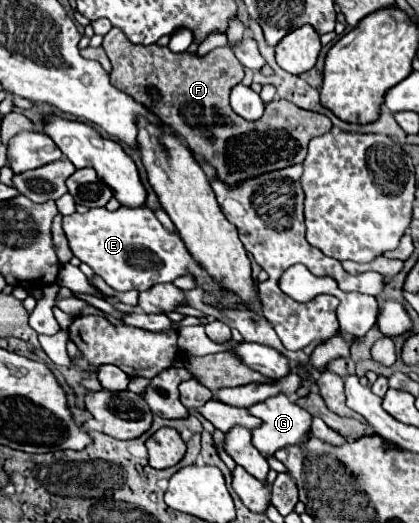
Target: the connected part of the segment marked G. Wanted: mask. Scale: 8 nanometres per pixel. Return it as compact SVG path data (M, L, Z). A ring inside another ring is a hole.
M284 394L256 402L248 412L262 420L260 428L252 430L252 444L264 456L274 454L284 446L304 442L312 424L312 416Z

